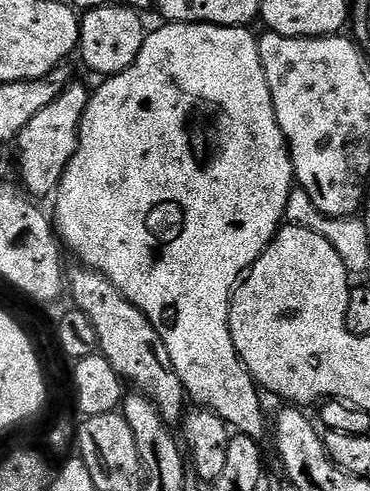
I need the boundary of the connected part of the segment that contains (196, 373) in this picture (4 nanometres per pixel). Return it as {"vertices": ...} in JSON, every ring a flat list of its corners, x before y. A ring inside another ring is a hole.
{"vertices":[[171,22,161,26,165,27,146,34,143,49,139,49,139,57,135,57,135,65,131,65,131,69,108,76,102,82,105,84,90,94,89,104,81,118,81,129,77,133,77,146,73,148,71,161,55,192,57,204,51,215,62,244,73,250,76,262,107,277,107,281,111,281,115,289,119,289,119,293,131,301,131,305,145,314,155,333,163,337,163,345,167,345,167,354,175,365,175,373,179,373,179,381,183,381,186,396,192,402,194,399,198,408,214,411,234,432,261,441,267,435,267,419,265,423,265,411,257,396,259,388,233,344,229,328,229,300,233,298,239,280,252,268,283,226,287,197,295,186,293,162,285,134,279,129,279,121,275,117,271,89,267,85,257,48,258,36,252,35,248,26,220,27,214,23]]}

